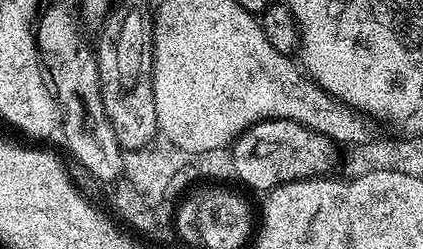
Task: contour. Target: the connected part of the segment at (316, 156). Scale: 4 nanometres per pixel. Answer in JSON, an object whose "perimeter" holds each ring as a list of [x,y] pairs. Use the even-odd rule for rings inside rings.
{"perimeter":[[[269,118],[238,135],[229,153],[234,174],[244,185],[269,192],[284,182],[301,182],[307,178],[329,175],[333,171],[330,169],[338,162],[337,150],[332,139],[304,128],[299,122]]]}

